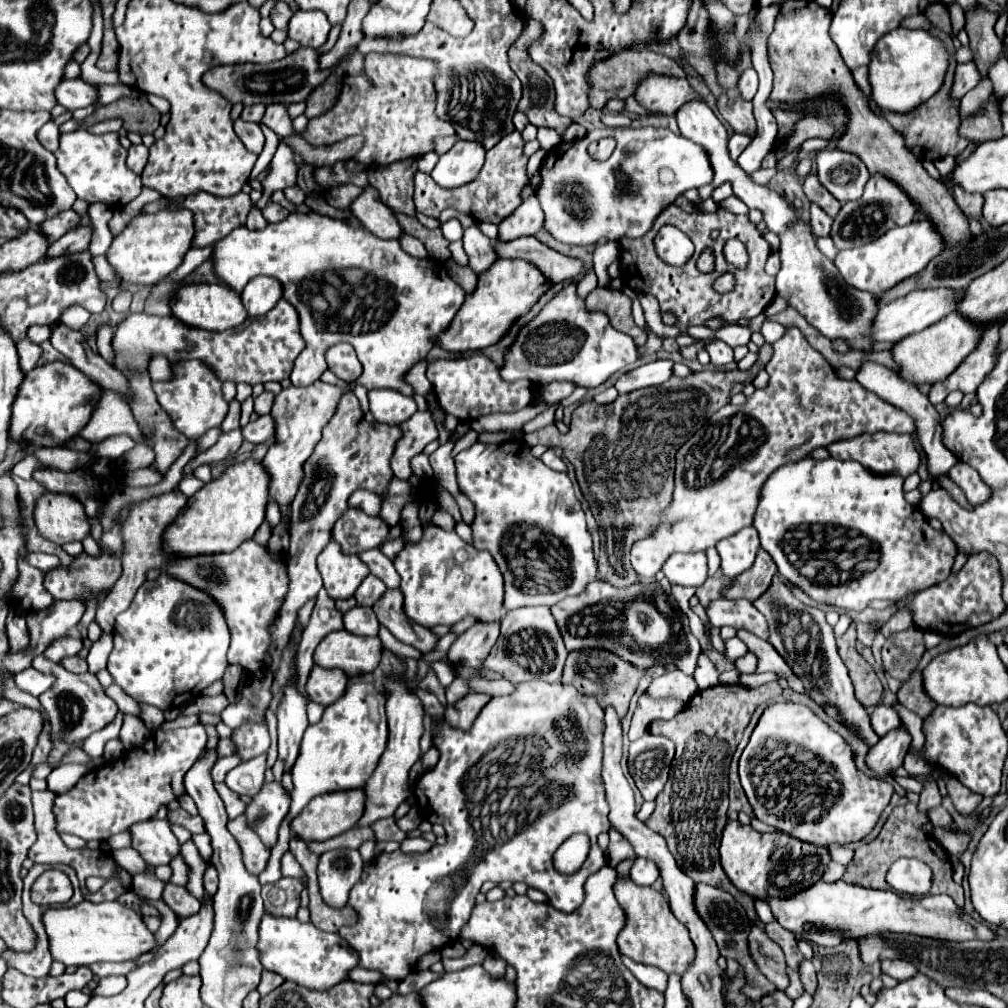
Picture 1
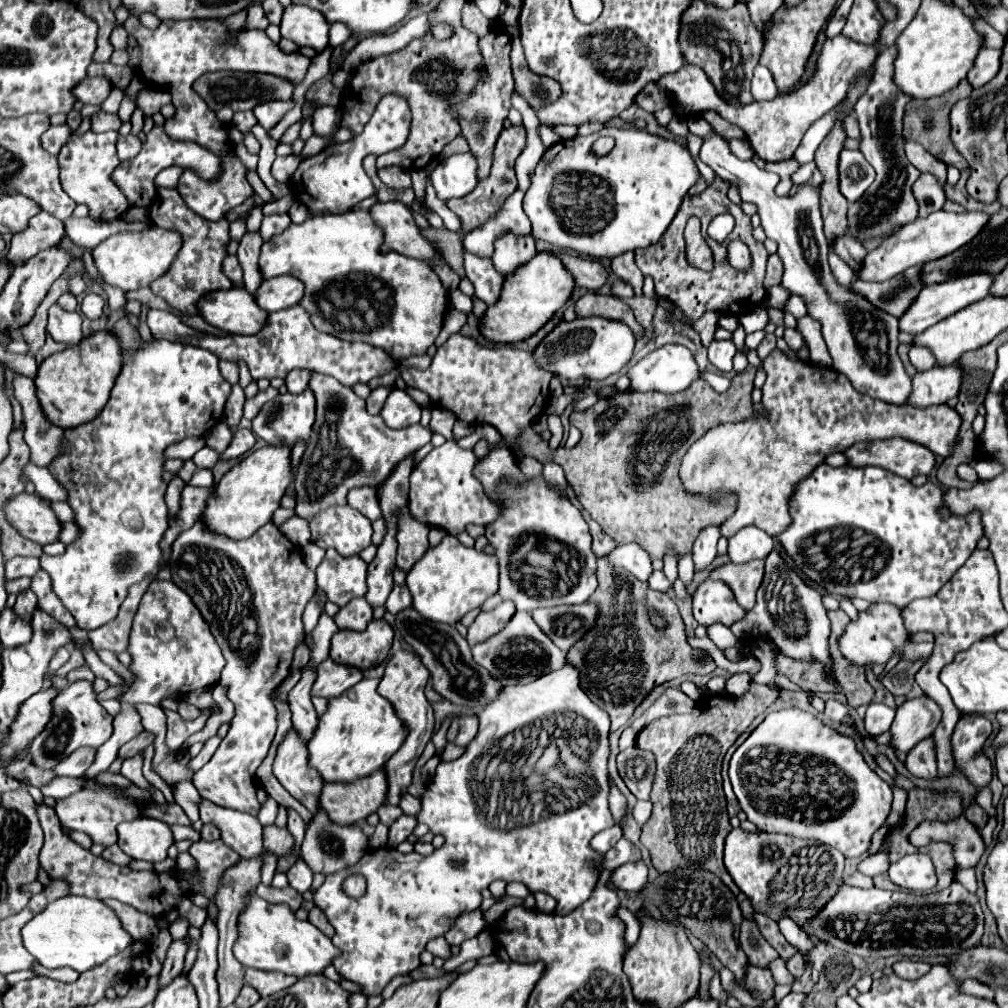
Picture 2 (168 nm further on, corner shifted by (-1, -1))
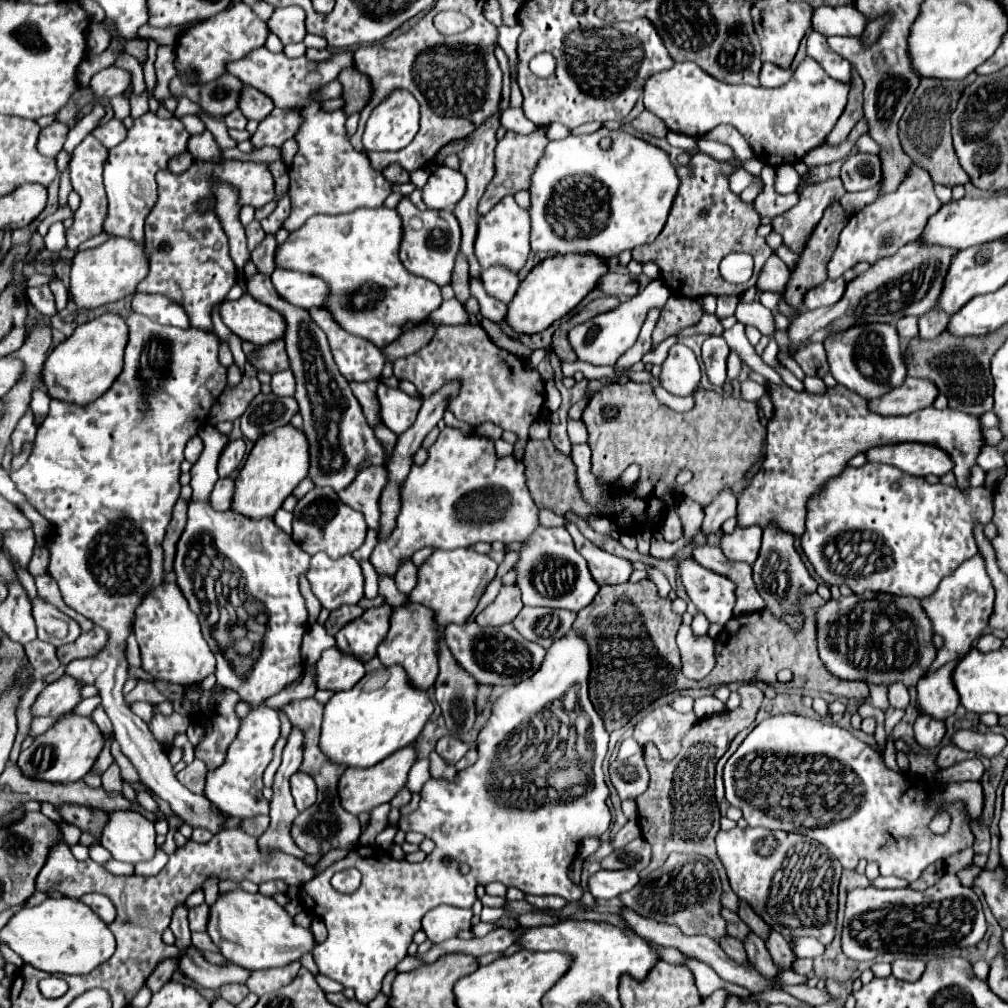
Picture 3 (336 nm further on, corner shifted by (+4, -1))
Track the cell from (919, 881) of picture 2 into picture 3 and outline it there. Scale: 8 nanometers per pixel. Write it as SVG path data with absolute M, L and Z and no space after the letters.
M780 714L762 720L728 758L724 766L724 788L726 800L742 810L748 826L796 832L818 842L832 842L832 854L840 858L844 868L854 870L862 858L876 860L882 876L898 876L906 882L916 882L934 860L948 858L974 842L970 826L962 824L966 812L966 808L962 810L962 802L948 808L952 814L950 830L942 836L932 834L928 822L936 814L936 808L930 804L924 784L918 786L906 774L890 772L884 766L884 758L874 748L842 726L800 714Z

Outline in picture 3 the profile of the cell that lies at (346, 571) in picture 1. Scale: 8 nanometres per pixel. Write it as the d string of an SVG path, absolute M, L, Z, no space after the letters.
M318 552L310 560L306 578L310 578L312 592L328 610L342 604L358 604L364 598L364 576L354 556L330 560Z

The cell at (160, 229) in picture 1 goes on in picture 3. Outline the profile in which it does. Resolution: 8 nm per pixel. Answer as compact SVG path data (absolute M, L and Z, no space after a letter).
M110 236L104 244L96 248L76 252L72 260L70 292L80 310L96 308L134 294L138 282L146 278L146 274L148 274L148 258L144 252L144 244L138 244L128 238Z

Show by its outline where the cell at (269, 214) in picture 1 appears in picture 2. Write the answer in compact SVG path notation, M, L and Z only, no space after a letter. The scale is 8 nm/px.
M279 214L279 216L265 216L265 218L263 218L263 222L261 222L261 230L259 230L259 234L261 234L261 238L267 242L267 240L271 240L273 236L281 234L289 224L291 224L291 220L289 220L289 216L287 216L287 214Z

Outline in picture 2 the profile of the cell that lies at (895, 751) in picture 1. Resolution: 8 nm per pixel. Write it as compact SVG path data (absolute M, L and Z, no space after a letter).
M927 696L905 700L905 704L897 708L897 716L891 726L893 748L899 752L909 752L915 742L919 742L927 734L933 734L939 722L941 708L935 700Z

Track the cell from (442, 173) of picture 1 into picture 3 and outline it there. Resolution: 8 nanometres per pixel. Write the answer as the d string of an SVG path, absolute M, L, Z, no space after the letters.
M438 166L426 186L422 188L422 200L426 202L428 208L434 210L444 210L444 208L454 208L458 200L464 196L466 180L460 170L452 170L448 166Z

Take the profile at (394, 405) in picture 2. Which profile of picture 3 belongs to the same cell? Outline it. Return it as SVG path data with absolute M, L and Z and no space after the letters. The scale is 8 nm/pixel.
M378 382L378 402L380 402L380 420L394 432L406 432L422 406L422 400L404 394L400 388L390 388L384 382Z

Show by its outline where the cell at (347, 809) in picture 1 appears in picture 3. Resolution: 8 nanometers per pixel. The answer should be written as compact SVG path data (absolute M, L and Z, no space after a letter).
M406 746L372 768L360 768L360 770L348 768L342 774L342 778L338 780L338 798L342 800L342 808L346 812L358 816L362 812L372 812L376 806L380 806L384 802L390 802L394 798L394 794L406 784L408 770L416 762L416 758L418 758L418 754L416 754L414 746Z

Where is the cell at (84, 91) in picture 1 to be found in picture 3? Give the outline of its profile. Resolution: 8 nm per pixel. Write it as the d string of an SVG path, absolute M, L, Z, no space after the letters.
M114 66L94 74L94 78L90 78L90 84L88 84L88 88L94 92L96 98L118 96L128 86L130 86L130 74L120 68L114 68Z

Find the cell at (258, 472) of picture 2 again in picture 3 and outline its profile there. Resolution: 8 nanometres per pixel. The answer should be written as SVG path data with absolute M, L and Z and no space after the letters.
M282 426L264 434L256 440L250 450L242 470L234 480L234 502L230 510L242 514L246 518L272 518L274 510L282 506L282 502L292 494L296 484L306 478L308 472L308 444L302 430L294 426Z

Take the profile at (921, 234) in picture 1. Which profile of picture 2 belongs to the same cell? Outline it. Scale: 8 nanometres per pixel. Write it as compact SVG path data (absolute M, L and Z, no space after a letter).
M933 212L927 218L917 218L913 222L909 222L907 226L899 228L891 238L887 238L883 242L883 246L879 250L875 250L875 254L867 254L863 268L859 270L857 278L863 280L887 280L893 278L895 274L903 274L903 270L921 264L921 262L929 262L941 256L947 256L951 252L955 252L957 248L965 246L967 242L971 242L987 224L989 216L985 212L963 212L963 214L953 214L953 212Z

